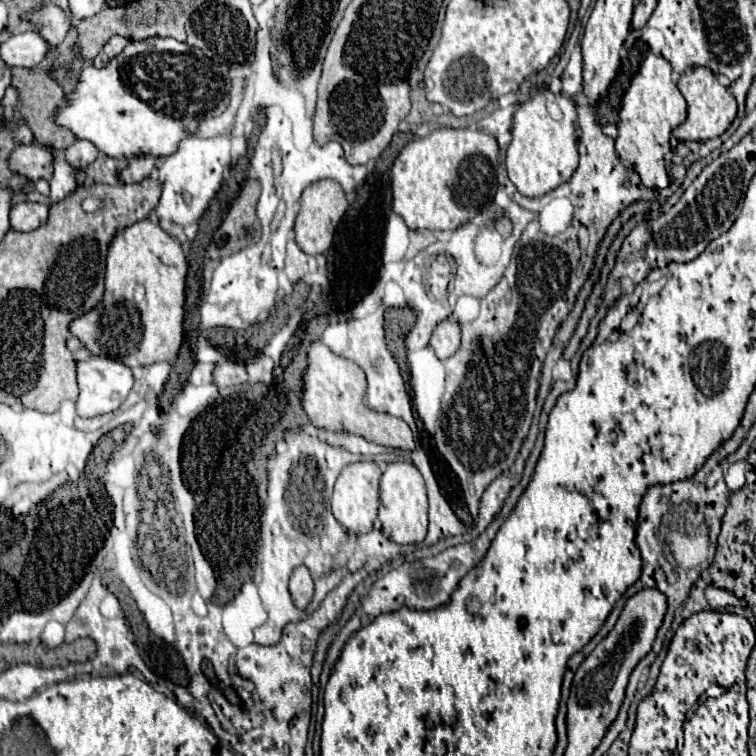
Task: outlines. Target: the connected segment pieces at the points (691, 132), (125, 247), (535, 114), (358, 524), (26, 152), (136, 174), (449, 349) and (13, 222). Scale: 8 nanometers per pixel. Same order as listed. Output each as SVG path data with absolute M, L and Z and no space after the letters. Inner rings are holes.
M692 68L688 70L686 74L680 76L678 80L678 88L682 92L682 96L686 98L686 104L688 104L688 116L686 120L676 126L672 130L672 134L678 138L678 140L710 140L710 138L718 138L726 132L726 128L732 124L732 120L736 118L736 100L734 96L730 94L730 90L726 86L722 86L712 70L708 68Z
M150 218L138 220L128 228L122 228L114 234L108 256L106 256L106 292L102 302L98 302L92 310L78 316L70 322L68 330L82 342L86 350L96 356L106 356L112 360L120 360L126 366L148 366L160 360L174 362L178 350L182 346L182 320L184 320L184 278L188 272L188 264L182 252L182 246L176 238L172 238L158 222Z
M534 86L530 92L530 98L526 102L520 102L514 112L514 122L512 122L512 142L508 144L506 150L506 168L508 168L508 178L514 182L514 186L524 194L524 196L542 196L556 186L564 184L570 180L574 174L574 168L578 166L578 134L576 134L576 104L564 94L552 94L548 88Z
M372 460L348 464L340 472L340 476L334 484L334 494L332 494L332 514L350 534L364 534L364 532L372 530L372 524L378 516L378 480L380 480L380 476L382 476L382 470Z
M16 146L8 156L8 168L28 180L52 178L52 152L46 146Z
M132 156L126 166L122 170L118 170L118 180L120 182L126 182L126 184L132 184L132 182L142 182L144 178L148 178L154 170L154 164L156 164L156 158L154 156Z
M442 320L436 324L428 346L434 350L438 358L448 358L458 350L458 340L460 340L460 326L456 322Z
M18 202L10 210L10 228L18 232L30 232L46 222L48 206L36 202Z

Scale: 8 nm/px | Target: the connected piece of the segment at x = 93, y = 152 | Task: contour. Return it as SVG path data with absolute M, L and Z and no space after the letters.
M76 140L70 148L68 148L68 162L70 166L74 166L76 170L86 168L88 164L92 164L98 156L98 150L94 148L94 144L90 144L88 140Z

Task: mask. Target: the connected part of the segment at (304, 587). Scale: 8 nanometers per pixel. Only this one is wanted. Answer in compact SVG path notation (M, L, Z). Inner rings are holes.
M296 566L290 576L290 594L298 608L306 608L314 594L314 580L306 566Z

